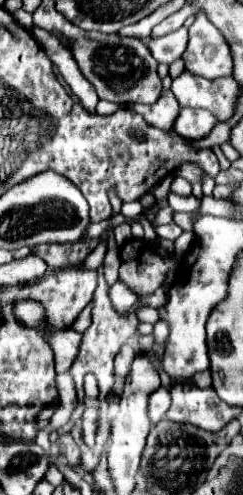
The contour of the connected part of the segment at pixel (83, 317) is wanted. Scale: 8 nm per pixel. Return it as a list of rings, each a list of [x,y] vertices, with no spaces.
[[[93,302],[85,306],[85,310],[79,314],[77,322],[75,322],[71,328],[75,328],[77,332],[85,332],[85,330],[91,326],[91,310],[93,310]]]

